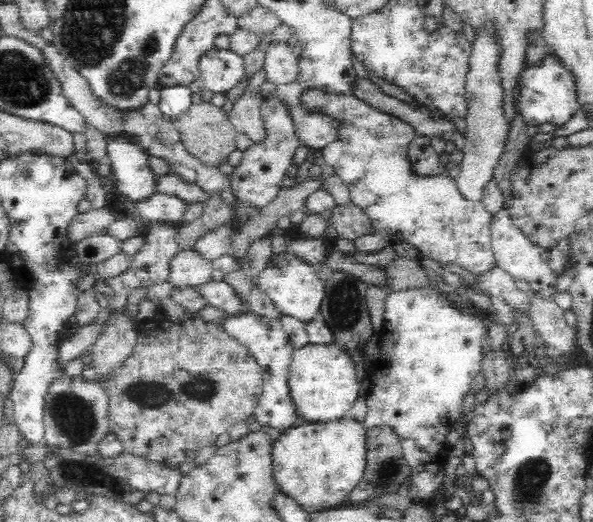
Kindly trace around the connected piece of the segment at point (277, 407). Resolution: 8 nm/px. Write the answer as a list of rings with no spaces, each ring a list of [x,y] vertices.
[[[256,314],[230,315],[223,321],[223,327],[243,345],[252,345],[255,360],[262,369],[262,394],[254,411],[256,420],[261,426],[268,425],[273,429],[283,431],[304,423],[295,413],[295,406],[291,401],[288,373],[292,361],[293,346],[289,336],[282,328],[277,318],[258,316]]]

